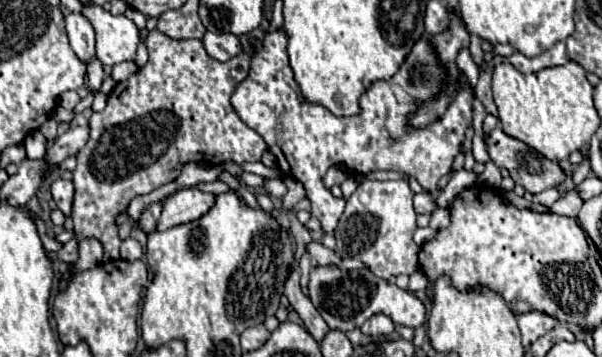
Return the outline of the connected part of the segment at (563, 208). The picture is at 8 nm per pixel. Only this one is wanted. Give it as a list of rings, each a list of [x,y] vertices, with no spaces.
[[[571,191],[571,193],[567,193],[563,199],[555,201],[555,203],[551,205],[551,211],[557,213],[557,215],[575,217],[575,215],[579,213],[581,205],[583,205],[583,199],[579,197],[579,193],[577,193],[577,191]]]

